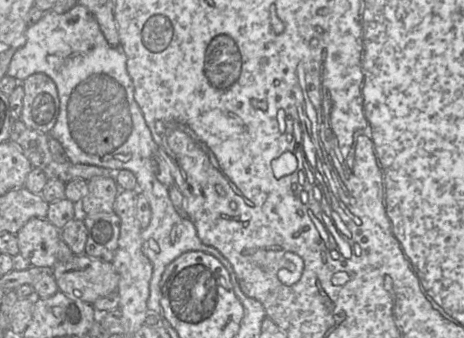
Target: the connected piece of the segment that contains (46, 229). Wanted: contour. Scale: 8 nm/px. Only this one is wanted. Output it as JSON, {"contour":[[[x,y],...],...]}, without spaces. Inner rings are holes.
{"contour":[[[47,218],[30,219],[16,234],[19,254],[31,266],[53,268],[57,263],[57,250],[61,230]]]}

